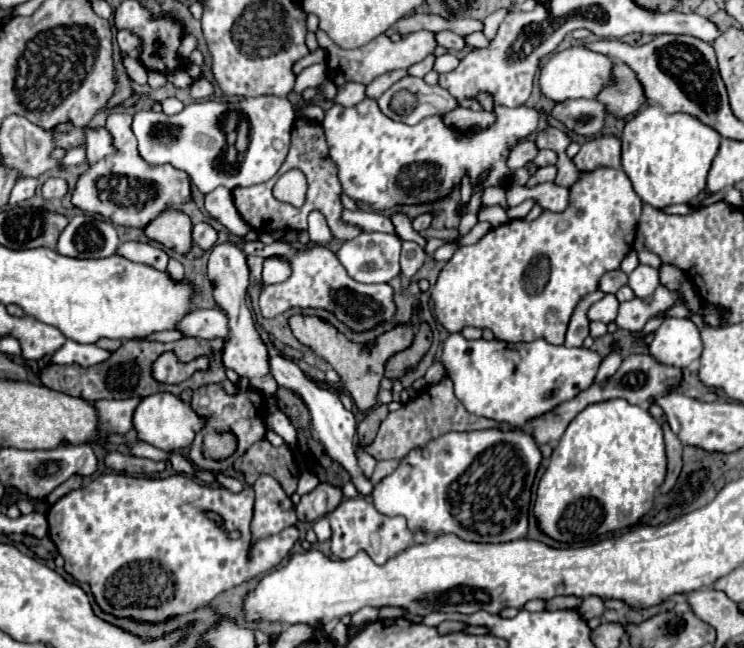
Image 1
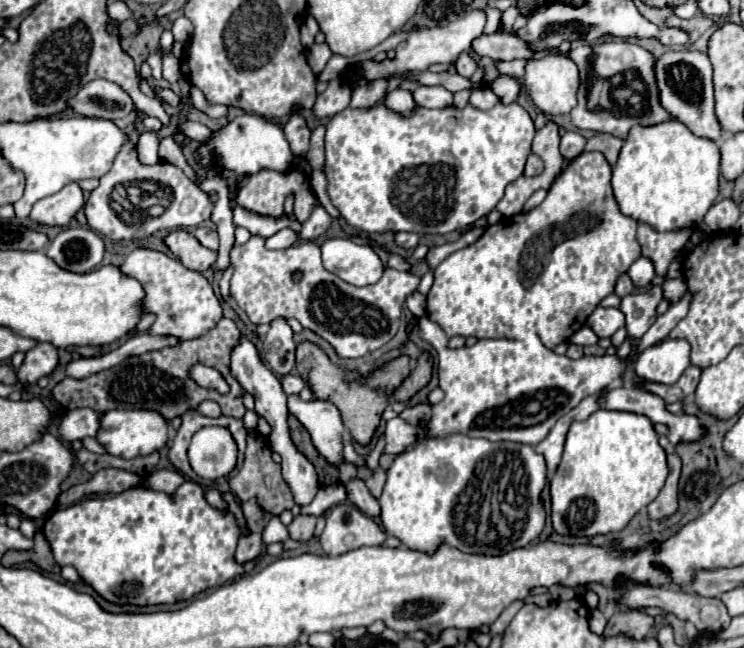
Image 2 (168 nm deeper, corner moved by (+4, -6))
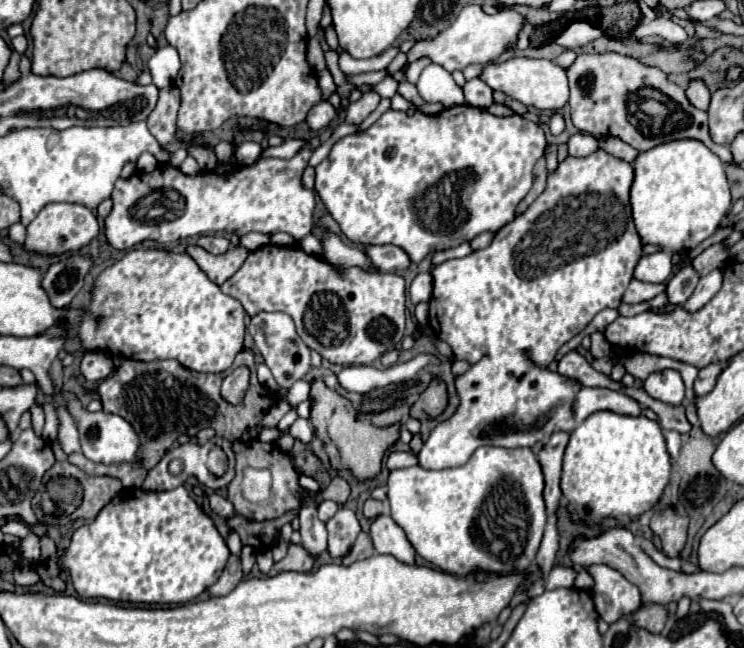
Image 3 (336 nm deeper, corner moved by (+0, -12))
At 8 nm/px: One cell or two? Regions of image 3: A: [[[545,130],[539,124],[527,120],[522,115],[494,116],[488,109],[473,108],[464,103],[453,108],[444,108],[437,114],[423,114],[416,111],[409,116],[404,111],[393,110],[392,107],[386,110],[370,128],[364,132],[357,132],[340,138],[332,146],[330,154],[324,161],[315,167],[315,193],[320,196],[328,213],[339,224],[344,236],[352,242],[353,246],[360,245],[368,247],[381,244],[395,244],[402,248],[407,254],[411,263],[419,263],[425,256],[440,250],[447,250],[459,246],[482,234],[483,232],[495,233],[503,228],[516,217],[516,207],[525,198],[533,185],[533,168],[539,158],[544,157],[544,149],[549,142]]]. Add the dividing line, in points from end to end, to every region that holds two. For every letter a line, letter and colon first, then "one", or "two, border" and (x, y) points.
A: one

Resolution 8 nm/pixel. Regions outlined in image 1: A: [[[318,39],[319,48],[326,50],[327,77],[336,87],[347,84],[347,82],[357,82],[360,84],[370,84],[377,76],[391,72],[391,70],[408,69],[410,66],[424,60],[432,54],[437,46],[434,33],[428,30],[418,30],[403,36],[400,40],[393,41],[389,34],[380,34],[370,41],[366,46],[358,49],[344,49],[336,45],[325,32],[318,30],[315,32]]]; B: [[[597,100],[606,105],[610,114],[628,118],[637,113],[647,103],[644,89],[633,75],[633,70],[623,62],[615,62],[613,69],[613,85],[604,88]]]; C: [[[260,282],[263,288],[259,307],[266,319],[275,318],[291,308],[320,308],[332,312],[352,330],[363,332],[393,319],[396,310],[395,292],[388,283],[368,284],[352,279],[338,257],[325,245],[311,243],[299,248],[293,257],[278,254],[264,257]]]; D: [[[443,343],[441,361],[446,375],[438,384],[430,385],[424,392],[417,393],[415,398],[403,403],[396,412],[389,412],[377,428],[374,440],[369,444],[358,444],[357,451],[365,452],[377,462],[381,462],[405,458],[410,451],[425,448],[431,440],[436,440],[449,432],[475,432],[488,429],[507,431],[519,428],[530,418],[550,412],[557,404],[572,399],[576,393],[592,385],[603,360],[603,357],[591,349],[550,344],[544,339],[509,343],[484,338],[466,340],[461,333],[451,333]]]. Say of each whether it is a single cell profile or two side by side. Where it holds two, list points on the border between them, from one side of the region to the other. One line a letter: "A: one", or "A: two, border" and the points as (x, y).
A: one
B: one
C: two, border (287, 257), (291, 268), (290, 275), (279, 283), (263, 285)
D: two, border (446, 375), (453, 381), (455, 396), (471, 413), (499, 421), (506, 421), (513, 427)

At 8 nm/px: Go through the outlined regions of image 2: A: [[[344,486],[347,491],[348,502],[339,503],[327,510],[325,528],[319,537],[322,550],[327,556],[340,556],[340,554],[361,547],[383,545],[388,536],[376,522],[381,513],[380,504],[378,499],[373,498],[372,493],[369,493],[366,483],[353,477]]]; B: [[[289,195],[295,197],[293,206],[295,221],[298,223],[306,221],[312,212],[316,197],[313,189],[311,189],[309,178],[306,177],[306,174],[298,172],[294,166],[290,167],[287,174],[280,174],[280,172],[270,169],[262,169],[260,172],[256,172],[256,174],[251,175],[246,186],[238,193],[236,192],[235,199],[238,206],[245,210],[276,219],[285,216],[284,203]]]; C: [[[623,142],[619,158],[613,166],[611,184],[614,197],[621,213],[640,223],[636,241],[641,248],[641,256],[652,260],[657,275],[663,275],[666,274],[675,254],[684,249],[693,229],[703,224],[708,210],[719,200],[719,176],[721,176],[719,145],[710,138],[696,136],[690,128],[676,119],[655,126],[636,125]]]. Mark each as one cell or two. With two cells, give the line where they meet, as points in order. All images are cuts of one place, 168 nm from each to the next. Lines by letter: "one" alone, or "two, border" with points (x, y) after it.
A: two, border (348, 502), (354, 504), (375, 520)
B: one
C: two, border (640, 224), (647, 224), (656, 232), (677, 232), (680, 229), (692, 229)

